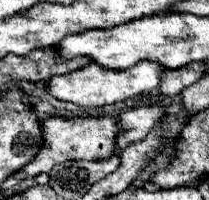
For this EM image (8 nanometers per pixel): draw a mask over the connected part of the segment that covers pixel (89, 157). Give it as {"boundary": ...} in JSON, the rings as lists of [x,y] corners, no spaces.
{"boundary":[[[50,117],[42,121],[42,131],[44,131],[44,147],[30,165],[22,169],[24,177],[34,177],[40,173],[50,173],[56,163],[62,161],[74,161],[74,159],[86,159],[86,161],[100,161],[100,159],[110,159],[118,151],[118,127],[116,117]]]}

